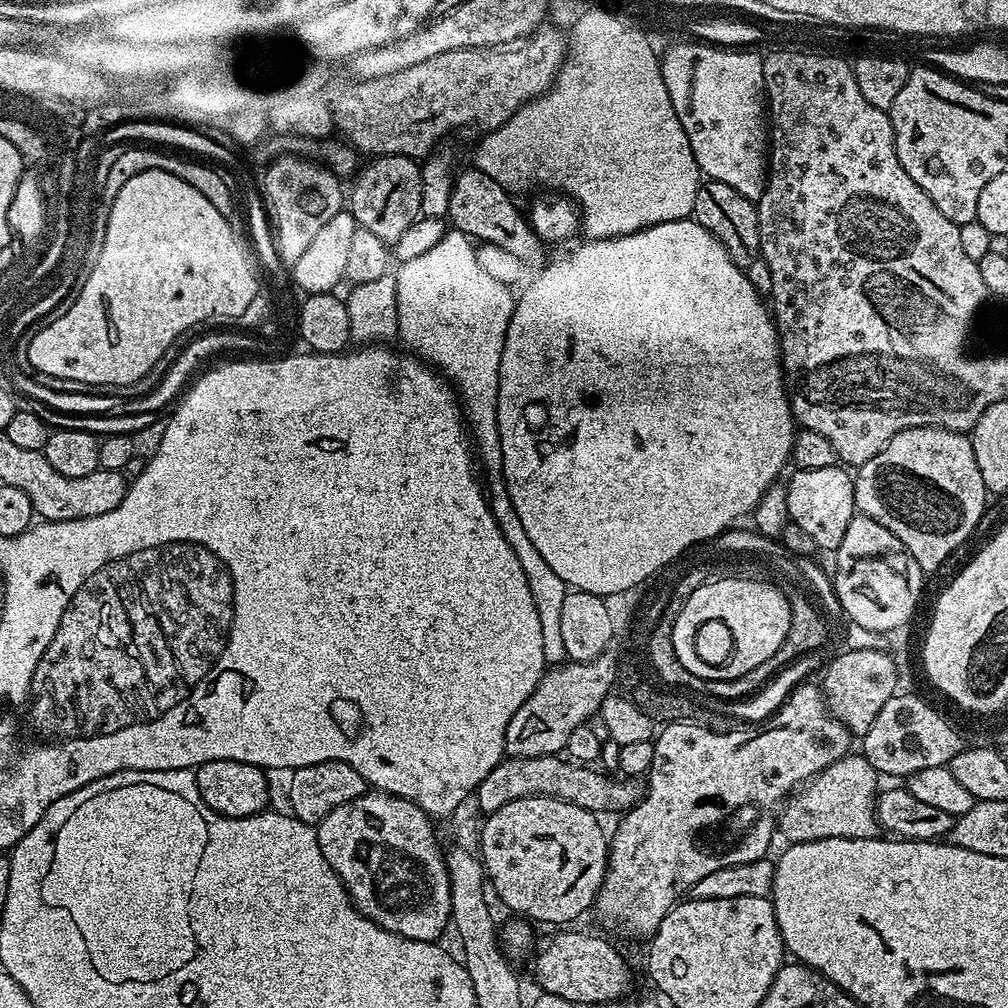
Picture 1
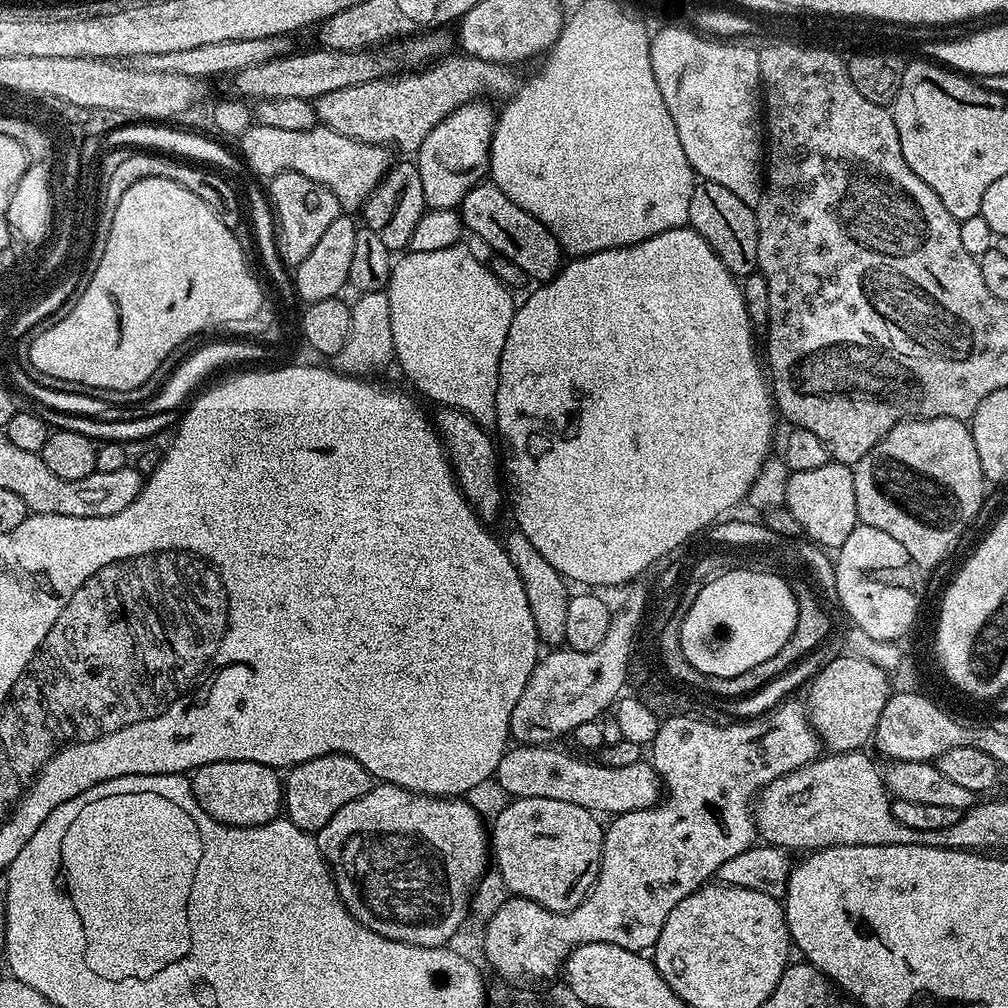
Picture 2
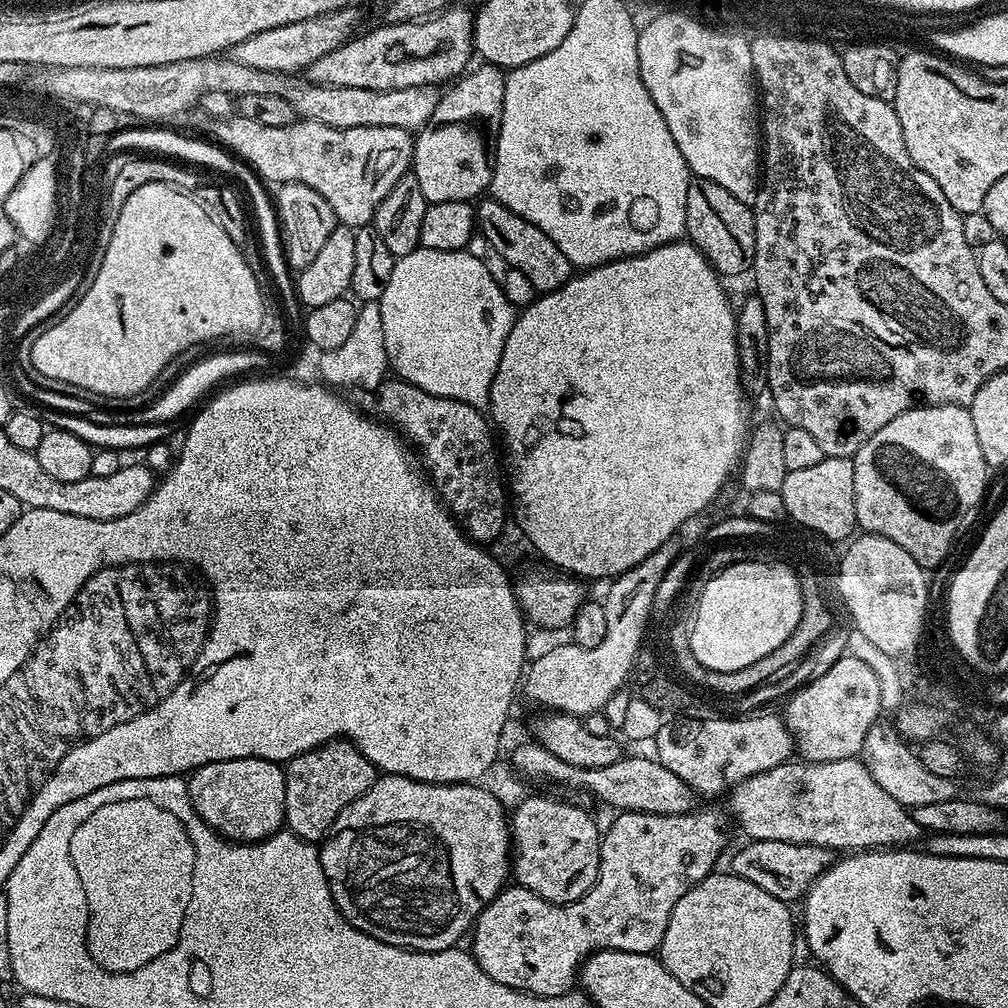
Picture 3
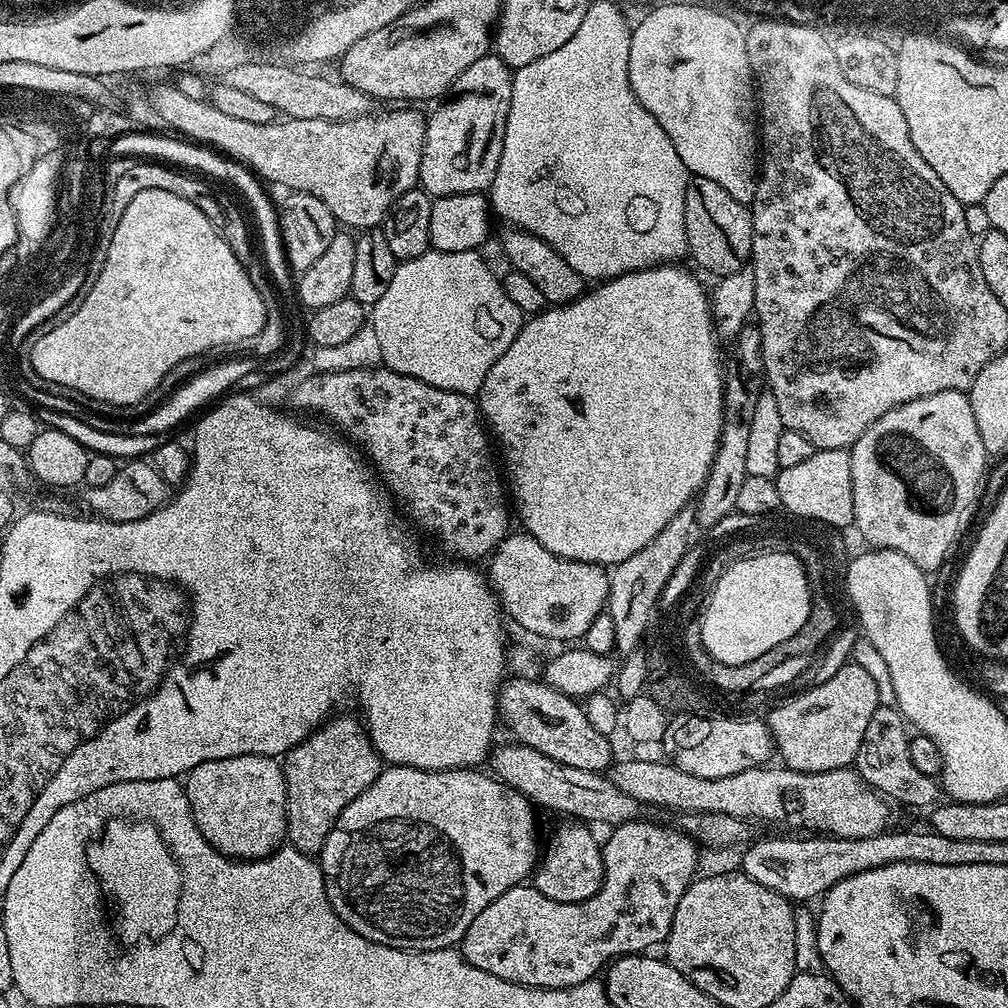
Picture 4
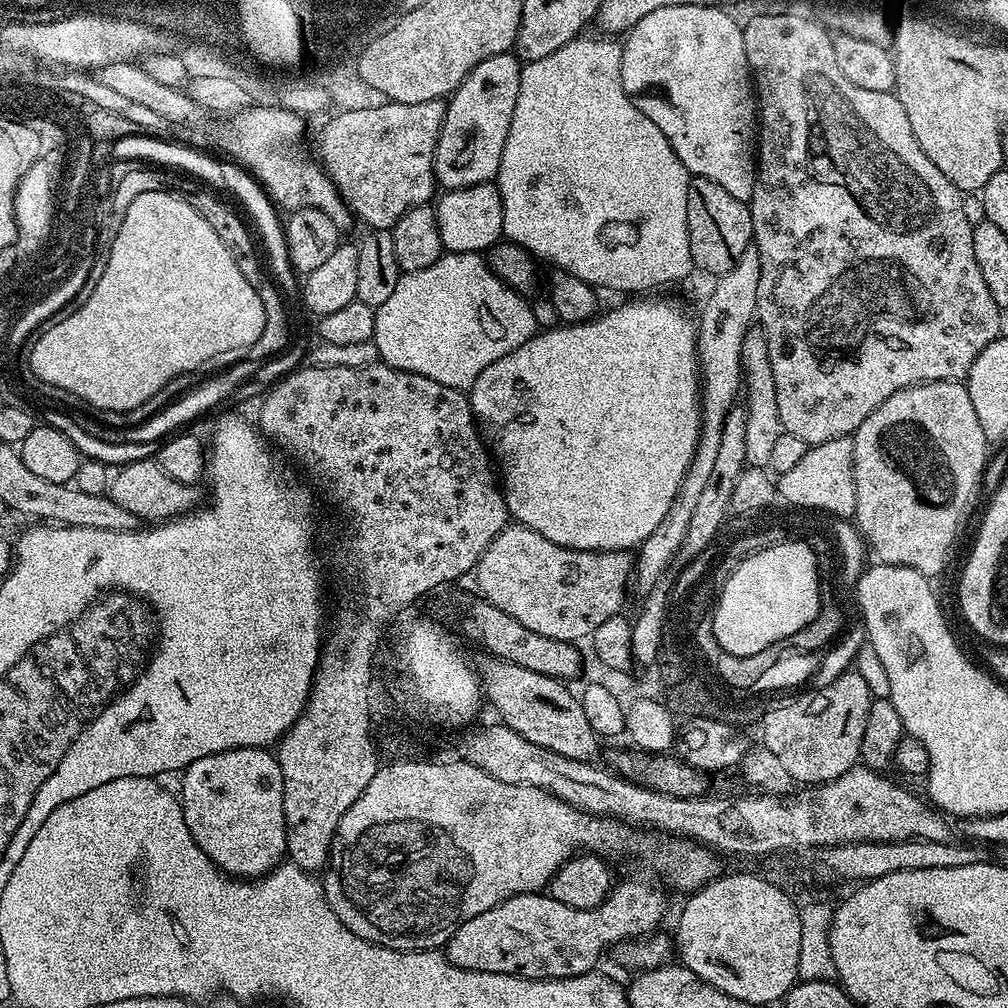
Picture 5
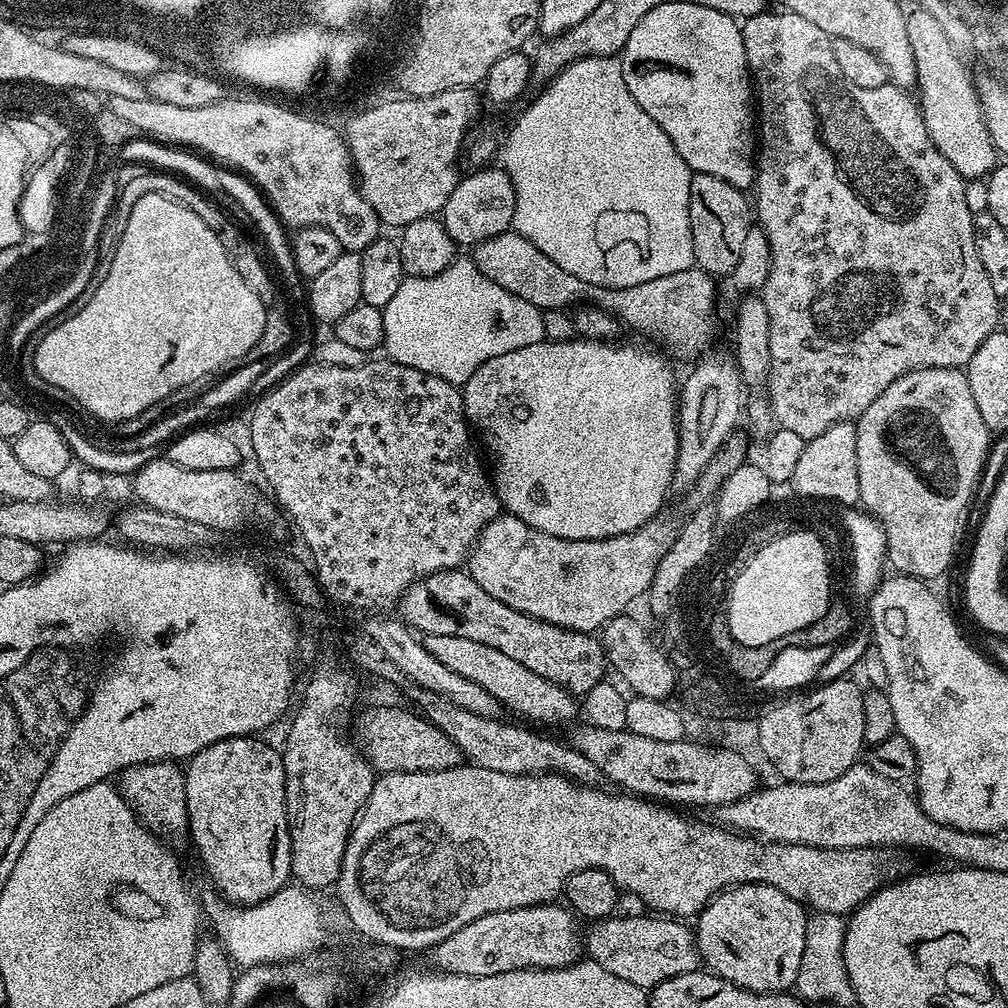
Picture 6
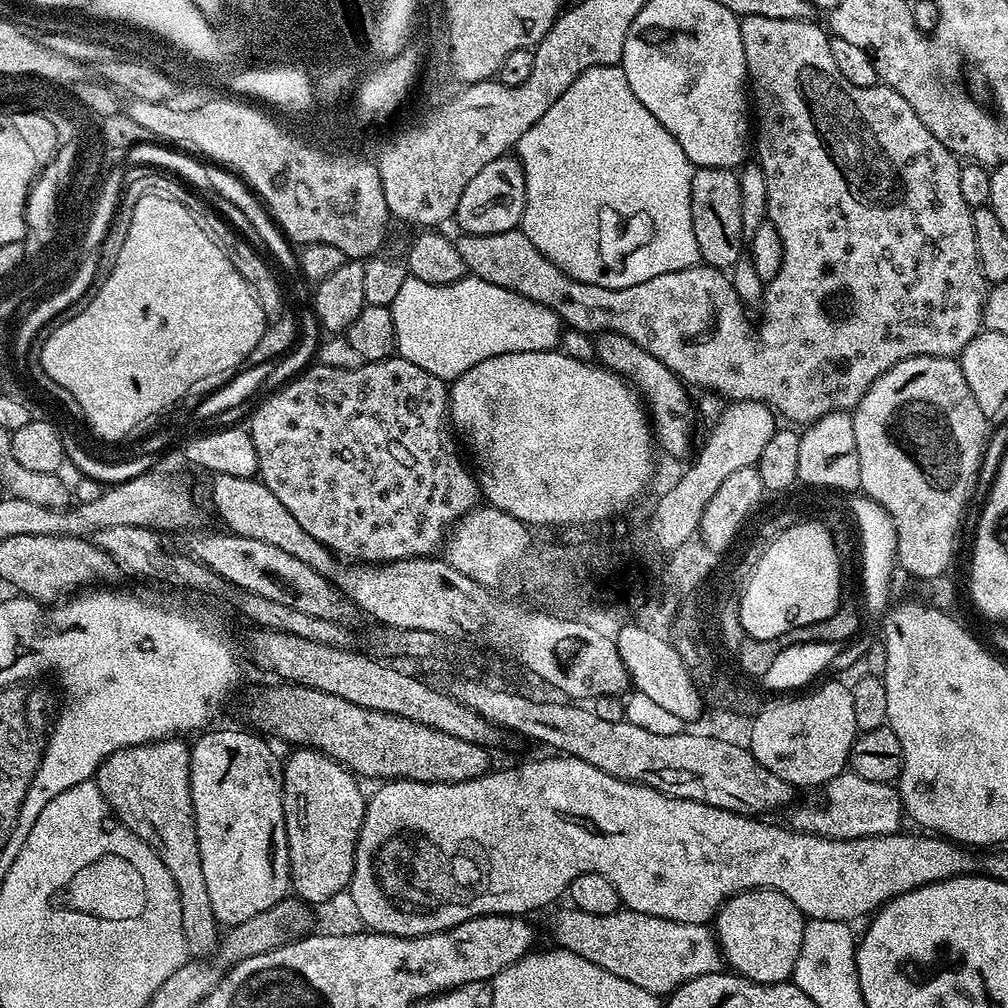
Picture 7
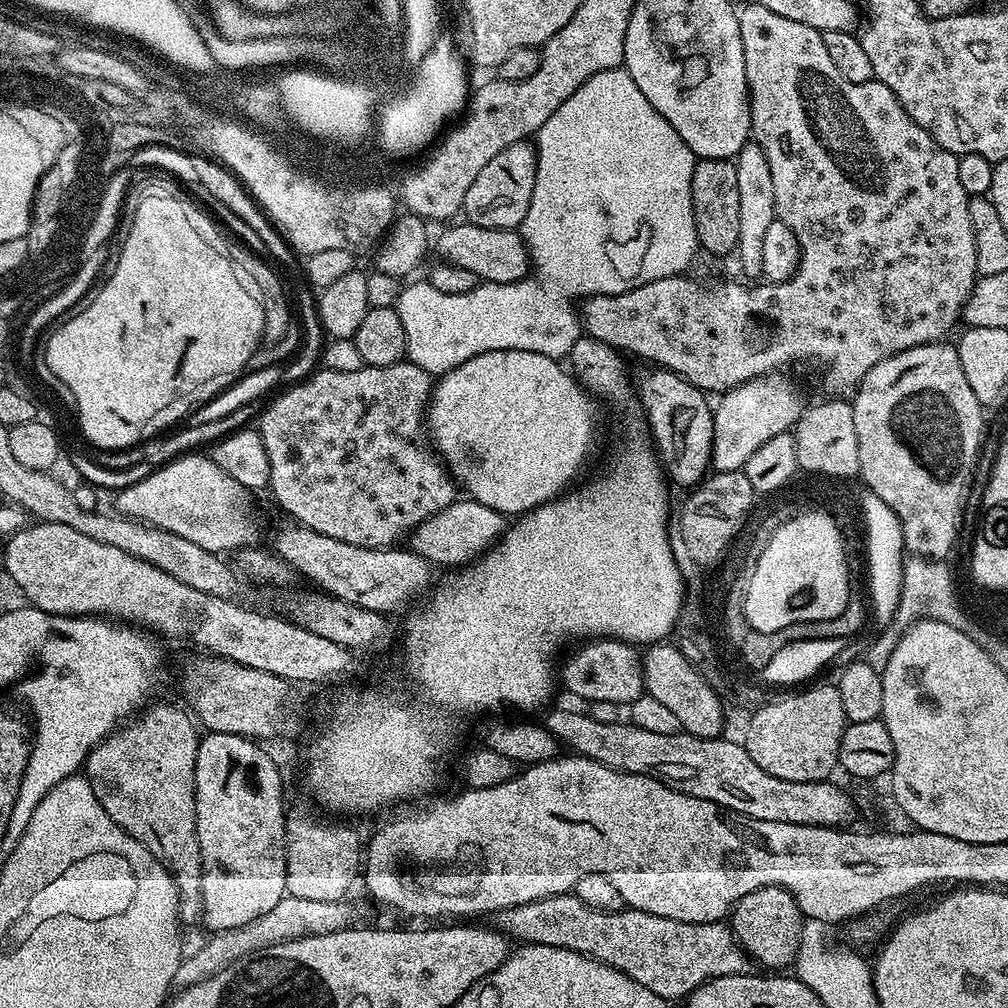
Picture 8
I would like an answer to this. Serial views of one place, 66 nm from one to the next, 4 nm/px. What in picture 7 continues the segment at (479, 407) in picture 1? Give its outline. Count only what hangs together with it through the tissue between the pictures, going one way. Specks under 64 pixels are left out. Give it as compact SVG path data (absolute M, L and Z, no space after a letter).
M471 274L449 284L431 284L409 278L402 282L390 307L398 355L406 362L414 362L414 366L422 366L422 370L445 382L457 380L462 374L466 374L466 370L470 370L470 366L478 366L478 362L494 358L498 354L553 351L559 345L556 343L560 340L560 328L562 329L562 321L554 310L502 286L482 282L482 278Z

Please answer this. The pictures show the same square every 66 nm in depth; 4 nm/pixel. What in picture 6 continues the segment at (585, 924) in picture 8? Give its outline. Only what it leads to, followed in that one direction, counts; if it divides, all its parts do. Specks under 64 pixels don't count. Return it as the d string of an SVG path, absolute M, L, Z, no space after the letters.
M660 914L620 915L593 923L589 927L592 929L586 932L587 959L598 962L602 970L610 970L610 974L618 974L618 978L634 982L634 986L651 990L678 974L694 972L701 967L696 937L693 929L684 925L687 923Z

